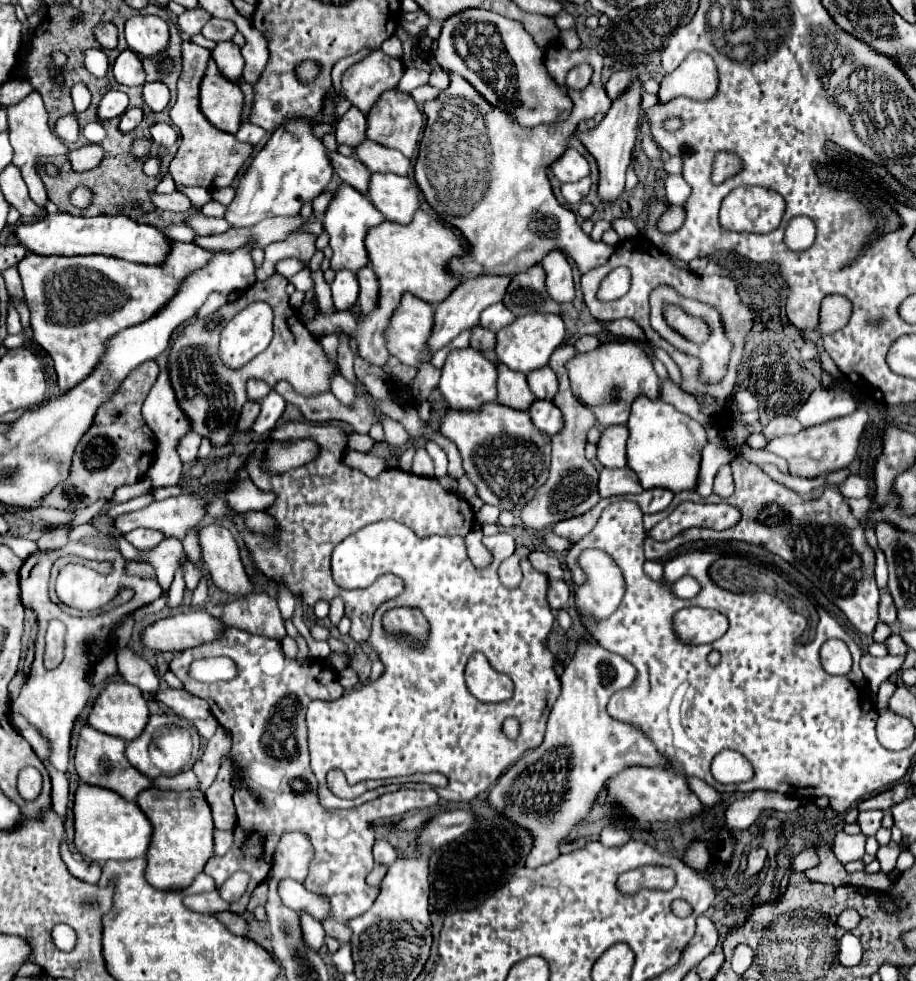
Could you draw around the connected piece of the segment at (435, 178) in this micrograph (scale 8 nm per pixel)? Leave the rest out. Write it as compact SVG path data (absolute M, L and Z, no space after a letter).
M558 41L546 51L546 55L544 55L546 69L558 85L566 85L568 71L580 63L588 63L594 69L588 87L584 87L580 91L570 89L570 99L574 103L574 109L572 109L570 121L564 121L558 125L540 125L532 131L518 127L518 123L506 111L492 109L490 103L480 99L480 95L476 95L474 87L470 87L456 73L450 73L452 83L446 91L442 91L434 101L424 103L426 127L424 127L424 135L420 141L418 159L414 165L414 179L416 179L418 189L424 195L426 203L438 213L438 217L442 221L456 227L466 237L466 241L470 245L466 255L454 257L450 261L448 271L452 275L460 275L460 279L478 277L478 275L516 275L516 273L528 271L530 267L538 265L550 251L562 251L562 253L570 255L582 273L608 263L608 259L616 251L616 245L608 245L602 239L594 241L592 237L584 235L576 221L576 215L556 201L556 197L550 189L550 183L546 179L546 173L544 173L544 169L566 151L566 125L570 129L574 129L582 119L594 117L598 113L606 115L606 111L612 105L610 97L606 95L604 83L600 81L600 59L602 57L596 51L580 49L580 51L572 53L564 47L560 47Z

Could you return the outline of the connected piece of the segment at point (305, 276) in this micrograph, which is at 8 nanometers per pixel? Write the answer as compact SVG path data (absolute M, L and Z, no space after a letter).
M305 268L293 276L290 280L297 290L307 292L314 290L314 282L311 278L311 271L309 268Z

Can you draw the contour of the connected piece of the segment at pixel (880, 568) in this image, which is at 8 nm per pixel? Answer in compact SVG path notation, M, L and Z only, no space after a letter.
M876 551L876 583L880 589L886 587L888 581L888 569L886 569L886 557L882 551Z

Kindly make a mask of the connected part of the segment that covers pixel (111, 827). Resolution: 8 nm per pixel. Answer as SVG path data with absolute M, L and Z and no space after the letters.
M80 783L74 795L72 813L74 813L74 847L90 861L104 863L110 859L122 861L146 855L152 825L134 801L126 801L114 791L104 791L104 787Z

